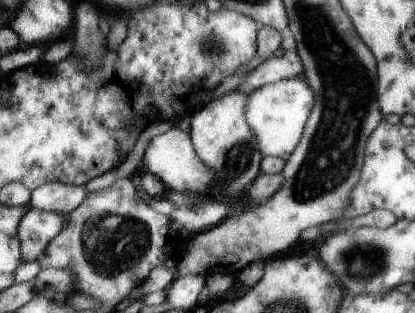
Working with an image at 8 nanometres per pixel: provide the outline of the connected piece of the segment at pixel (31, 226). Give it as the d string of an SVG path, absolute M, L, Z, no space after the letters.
M32 207L17 228L22 262L36 260L62 227L65 227L65 215Z

